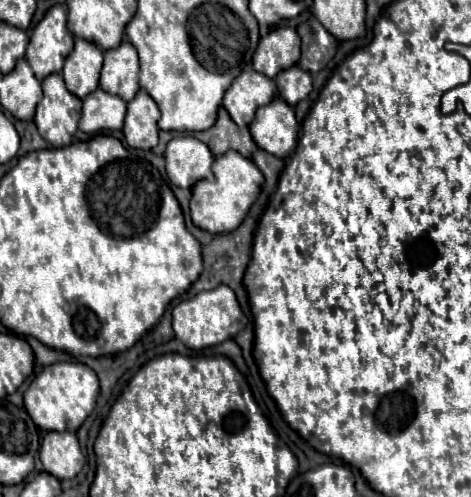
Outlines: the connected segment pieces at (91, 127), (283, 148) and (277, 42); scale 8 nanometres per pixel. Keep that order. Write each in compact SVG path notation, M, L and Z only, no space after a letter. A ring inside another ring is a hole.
M96 88L82 100L82 118L78 128L94 134L98 130L120 130L126 116L126 102L120 96Z
M274 98L270 104L260 106L250 124L254 142L262 150L280 158L290 156L292 148L296 148L298 130L300 126L292 106L280 98Z
M282 26L260 38L258 48L252 56L256 72L274 78L276 72L290 68L300 58L300 38L294 28Z

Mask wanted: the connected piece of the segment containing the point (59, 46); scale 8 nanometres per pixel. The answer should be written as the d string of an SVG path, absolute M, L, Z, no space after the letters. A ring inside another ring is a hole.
M52 6L34 26L26 48L26 60L36 78L44 80L44 76L60 72L66 56L72 52L72 44L74 34L66 28L66 10Z

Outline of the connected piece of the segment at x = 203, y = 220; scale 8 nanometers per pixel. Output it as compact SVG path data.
M228 150L226 154L218 156L212 164L214 178L202 178L192 188L192 200L190 200L190 216L194 226L208 230L208 232L230 232L232 228L238 228L244 220L246 212L258 198L260 186L264 182L264 174L256 168L256 164L242 156L236 150Z

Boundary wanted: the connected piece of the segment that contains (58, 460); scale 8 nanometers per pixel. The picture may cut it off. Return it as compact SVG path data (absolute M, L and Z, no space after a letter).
M46 432L40 446L40 460L44 472L52 472L58 480L74 478L82 466L84 456L74 432Z

